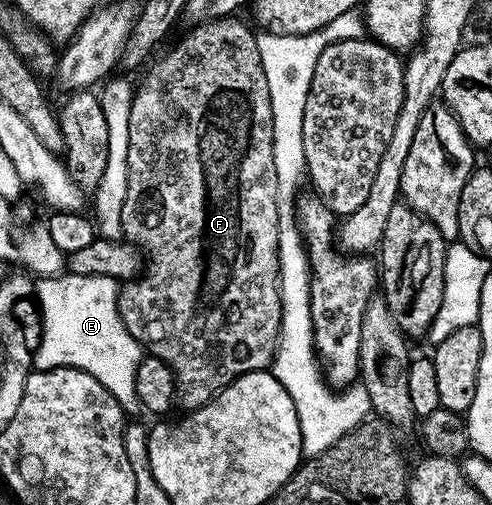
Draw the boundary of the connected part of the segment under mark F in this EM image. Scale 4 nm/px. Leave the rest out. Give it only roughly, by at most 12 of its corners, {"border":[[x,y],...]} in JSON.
{"border":[[255,30],[134,90],[122,322],[183,410],[282,335]]}

